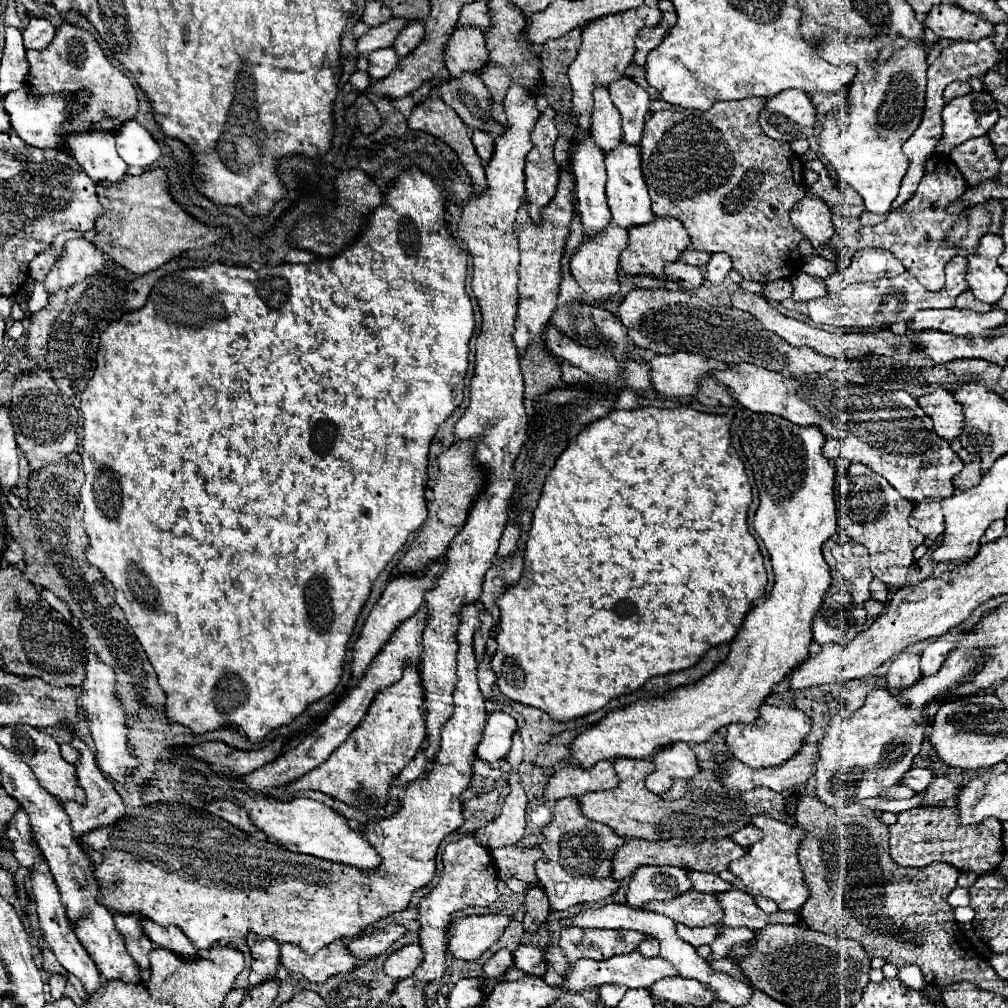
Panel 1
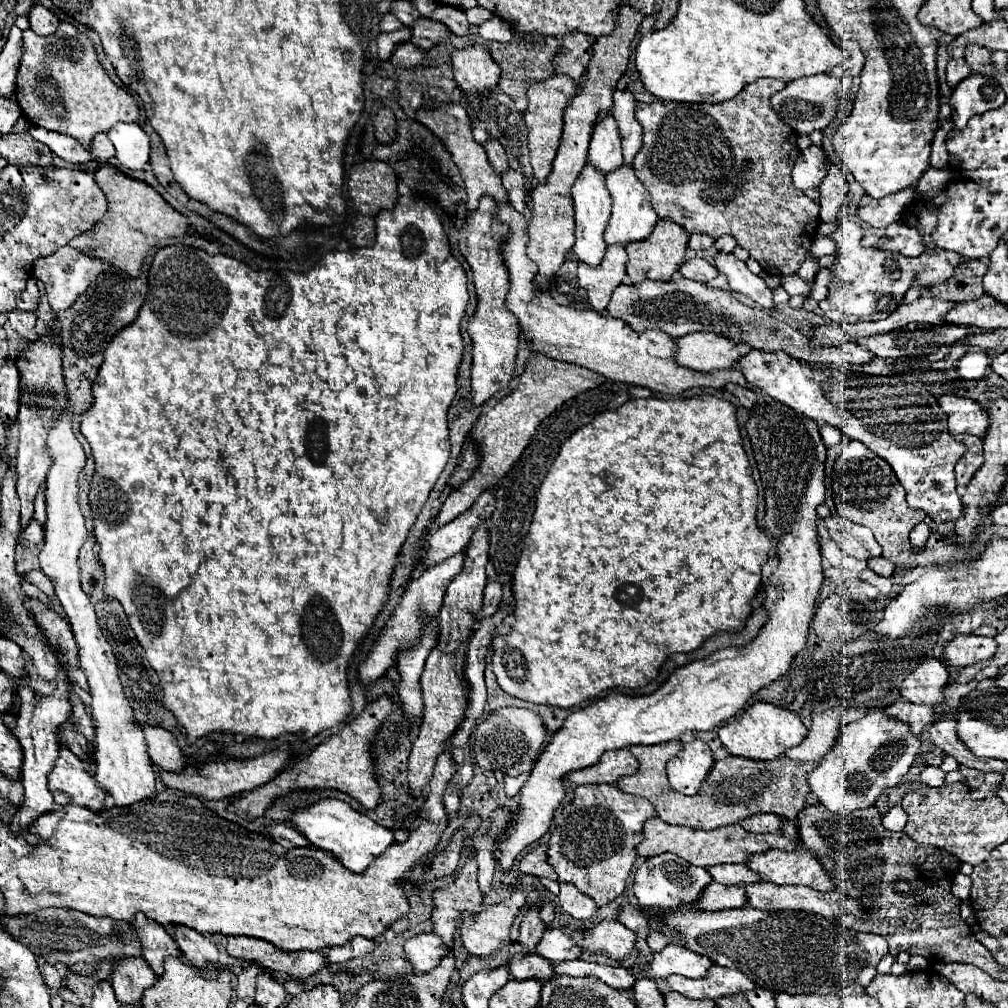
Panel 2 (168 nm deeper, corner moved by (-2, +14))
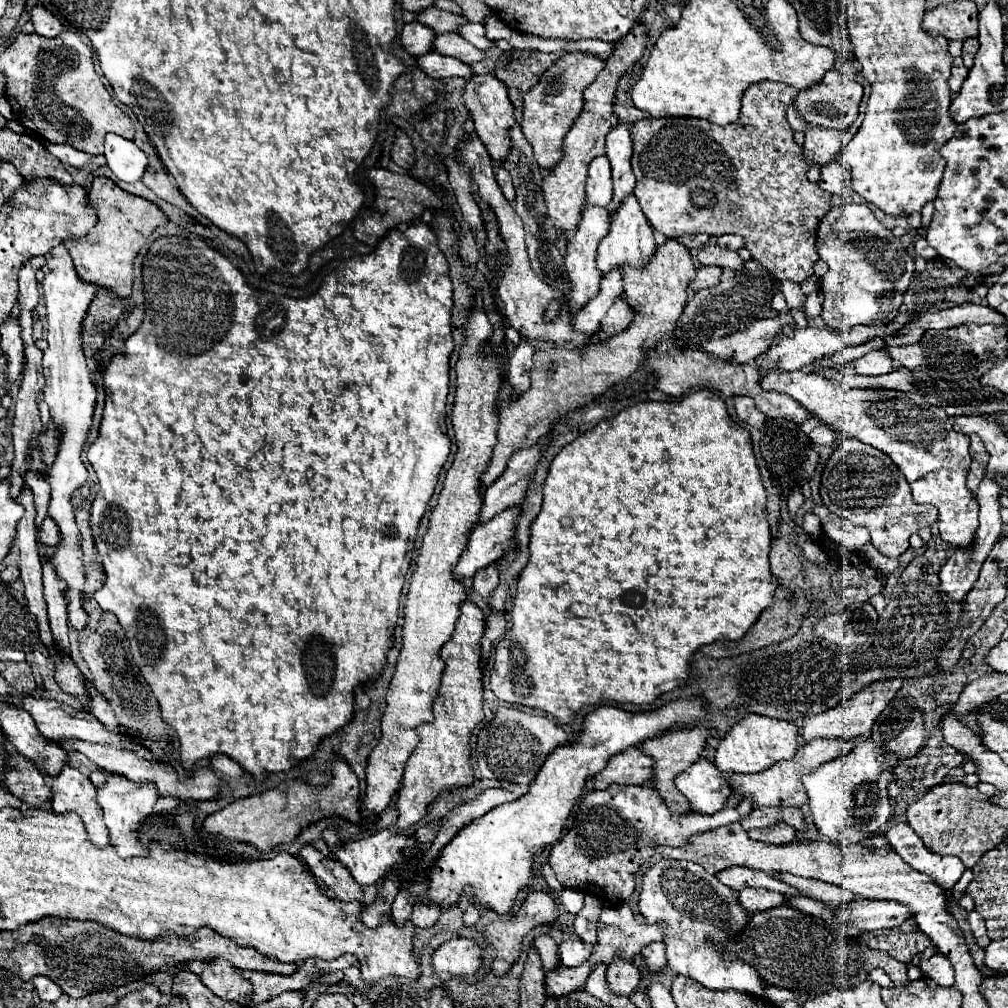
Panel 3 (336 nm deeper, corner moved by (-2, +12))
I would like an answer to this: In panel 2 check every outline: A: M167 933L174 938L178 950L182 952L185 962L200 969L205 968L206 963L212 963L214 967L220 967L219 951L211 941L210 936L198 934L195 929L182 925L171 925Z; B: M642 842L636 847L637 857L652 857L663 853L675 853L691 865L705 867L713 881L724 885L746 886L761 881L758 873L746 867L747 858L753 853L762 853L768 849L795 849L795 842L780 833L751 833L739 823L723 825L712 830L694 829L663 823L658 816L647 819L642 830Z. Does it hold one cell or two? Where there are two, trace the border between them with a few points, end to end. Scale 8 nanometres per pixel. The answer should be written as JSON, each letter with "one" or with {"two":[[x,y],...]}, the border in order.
{"A":"one","B":{"two":[[745,863],[719,863],[707,868]]}}

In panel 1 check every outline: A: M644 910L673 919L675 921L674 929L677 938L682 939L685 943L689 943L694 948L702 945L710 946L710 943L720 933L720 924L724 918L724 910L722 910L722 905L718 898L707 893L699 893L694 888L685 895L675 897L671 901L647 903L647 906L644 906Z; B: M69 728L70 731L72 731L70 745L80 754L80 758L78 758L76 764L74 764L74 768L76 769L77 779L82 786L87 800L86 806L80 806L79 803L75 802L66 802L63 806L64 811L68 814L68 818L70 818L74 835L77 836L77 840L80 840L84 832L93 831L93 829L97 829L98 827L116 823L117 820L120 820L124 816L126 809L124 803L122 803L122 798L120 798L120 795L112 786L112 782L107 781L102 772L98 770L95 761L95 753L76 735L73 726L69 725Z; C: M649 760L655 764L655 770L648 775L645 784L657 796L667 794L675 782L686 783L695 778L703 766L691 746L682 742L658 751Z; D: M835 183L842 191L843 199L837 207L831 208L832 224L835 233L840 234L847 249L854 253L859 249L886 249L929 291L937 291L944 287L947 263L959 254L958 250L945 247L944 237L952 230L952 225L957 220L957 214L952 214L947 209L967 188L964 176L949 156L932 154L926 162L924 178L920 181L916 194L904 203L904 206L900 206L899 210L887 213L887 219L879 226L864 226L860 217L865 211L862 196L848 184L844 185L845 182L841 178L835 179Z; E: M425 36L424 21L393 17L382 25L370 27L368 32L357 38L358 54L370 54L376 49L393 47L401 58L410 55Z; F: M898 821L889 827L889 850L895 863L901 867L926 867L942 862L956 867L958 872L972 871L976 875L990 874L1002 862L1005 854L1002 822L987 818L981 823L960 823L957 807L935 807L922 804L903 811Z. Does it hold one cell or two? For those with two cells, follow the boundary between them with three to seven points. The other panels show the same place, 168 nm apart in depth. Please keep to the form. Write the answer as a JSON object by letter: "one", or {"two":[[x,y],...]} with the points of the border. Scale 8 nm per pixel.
{"A":{"two":[[675,922],[691,927],[719,925]]},"B":"one","C":"one","D":"one","E":{"two":[[412,21],[395,37],[393,46]]},"F":"one"}

